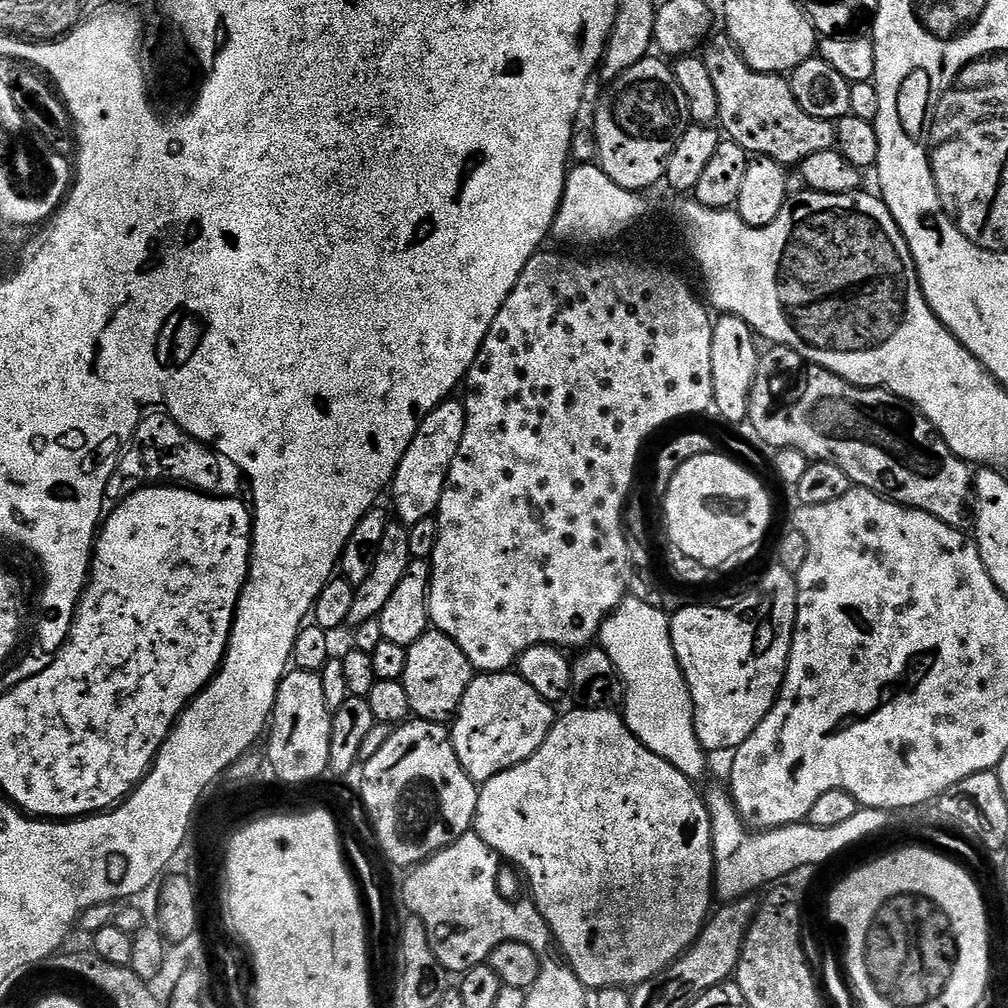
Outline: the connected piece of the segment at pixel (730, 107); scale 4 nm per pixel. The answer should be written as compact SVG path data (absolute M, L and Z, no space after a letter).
M726 34L715 36L713 35L703 45L702 59L706 71L710 73L710 78L714 81L714 91L718 93L718 110L720 111L718 124L727 139L738 142L738 146L742 146L753 157L768 156L785 166L798 166L803 160L810 158L810 154L830 152L837 147L836 124L822 118L810 118L810 114L806 114L806 110L798 106L798 98L794 98L791 83L783 75L754 70L742 58L742 54L730 37Z

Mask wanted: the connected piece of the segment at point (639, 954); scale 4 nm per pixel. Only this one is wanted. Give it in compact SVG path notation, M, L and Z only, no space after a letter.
M576 706L573 712L568 712L565 716L563 713L557 719L550 734L546 734L546 742L542 742L542 746L538 746L538 750L530 754L530 758L526 758L518 766L502 770L494 778L479 785L474 831L480 835L482 842L486 842L486 846L490 846L507 863L509 860L510 863L517 864L528 875L528 884L532 887L531 899L536 901L536 908L544 915L548 931L552 933L558 948L568 955L567 967L571 968L577 981L588 990L631 989L637 984L645 984L647 980L657 979L660 973L665 972L700 939L700 933L704 931L713 907L712 819L705 797L702 792L700 796L697 785L686 774L682 774L673 761L671 764L670 761L663 760L640 740L643 739L629 730L619 711Z

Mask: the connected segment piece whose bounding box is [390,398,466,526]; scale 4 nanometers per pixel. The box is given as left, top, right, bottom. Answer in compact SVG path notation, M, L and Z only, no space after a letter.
M459 399L444 400L434 410L430 410L430 414L426 414L426 418L418 426L418 434L414 434L406 454L402 454L402 462L392 475L391 507L399 523L411 526L423 519L435 517L446 486L446 478L450 474L450 466L458 454L458 446L462 446L462 434L465 430L466 410Z

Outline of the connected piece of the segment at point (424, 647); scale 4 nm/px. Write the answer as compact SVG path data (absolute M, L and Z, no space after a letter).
M435 630L425 632L422 638L418 638L418 642L414 642L408 648L406 674L402 681L406 686L406 695L410 697L412 716L421 720L451 721L455 717L456 711L460 709L460 703L470 686L473 675L472 663L466 658L466 654L462 654L462 650L449 636Z

